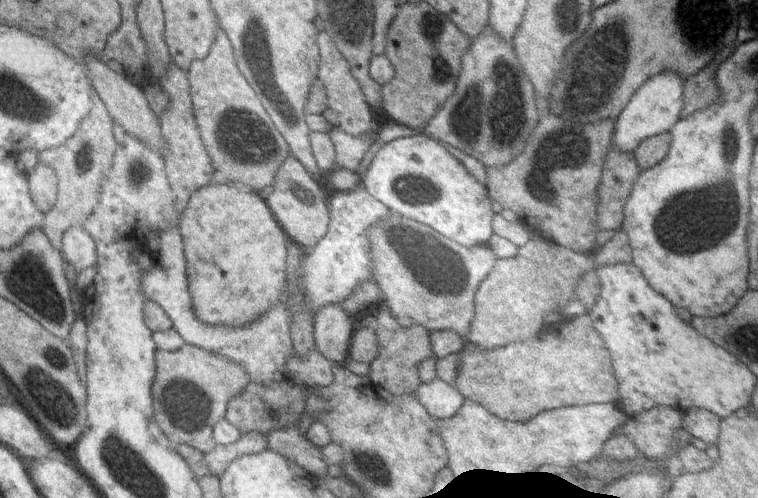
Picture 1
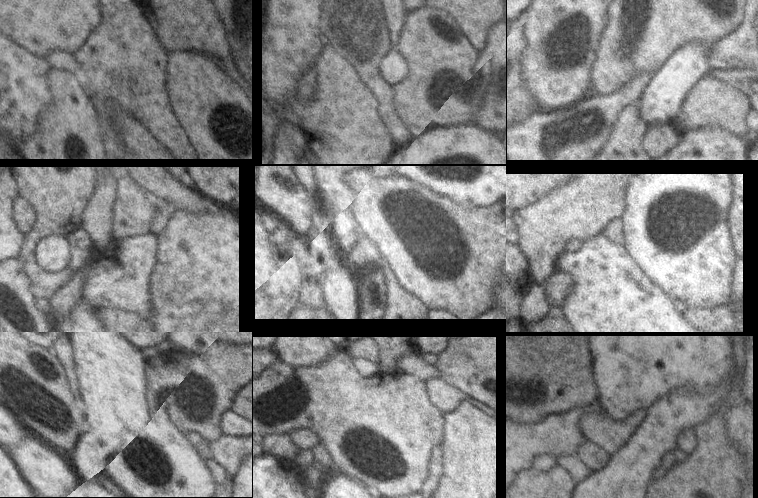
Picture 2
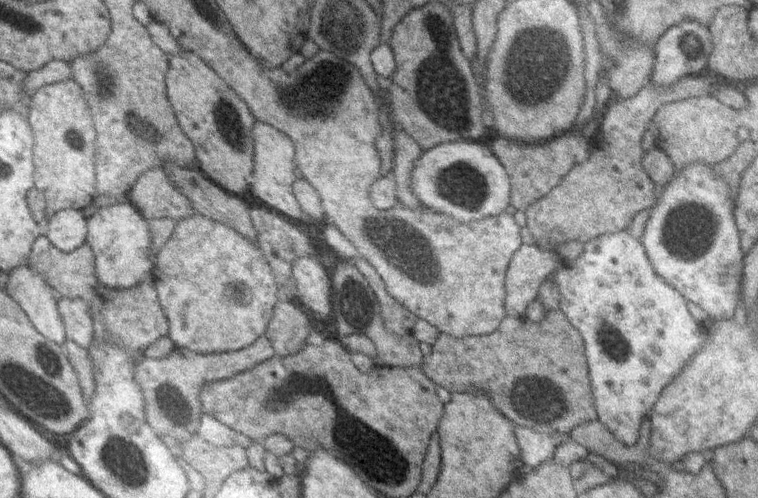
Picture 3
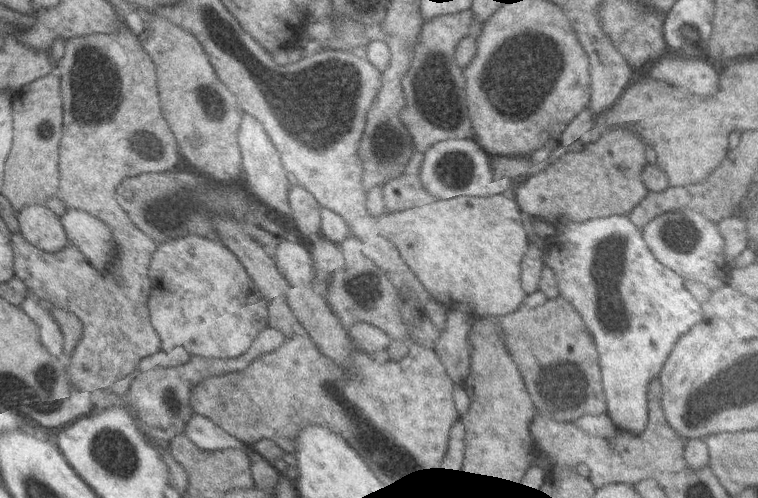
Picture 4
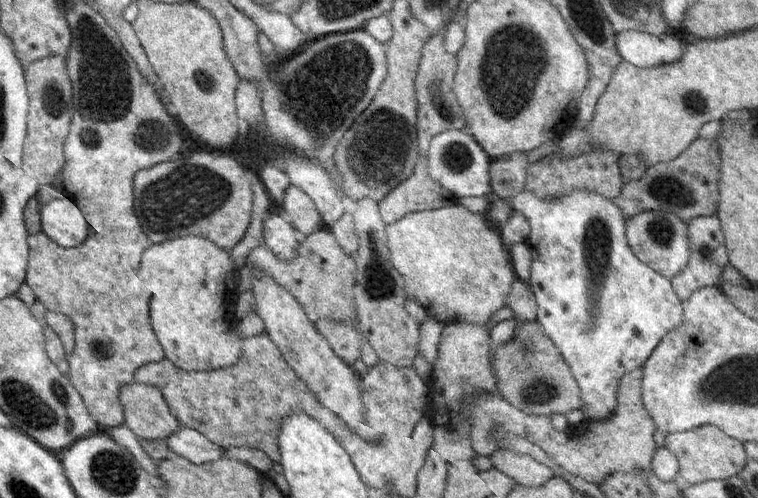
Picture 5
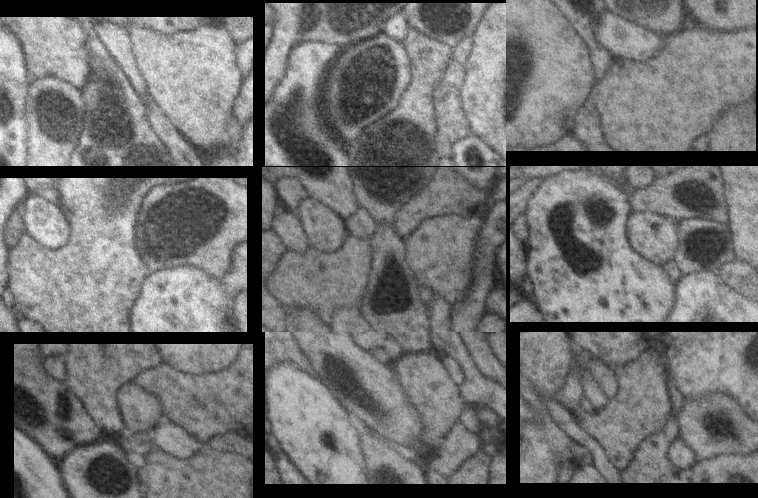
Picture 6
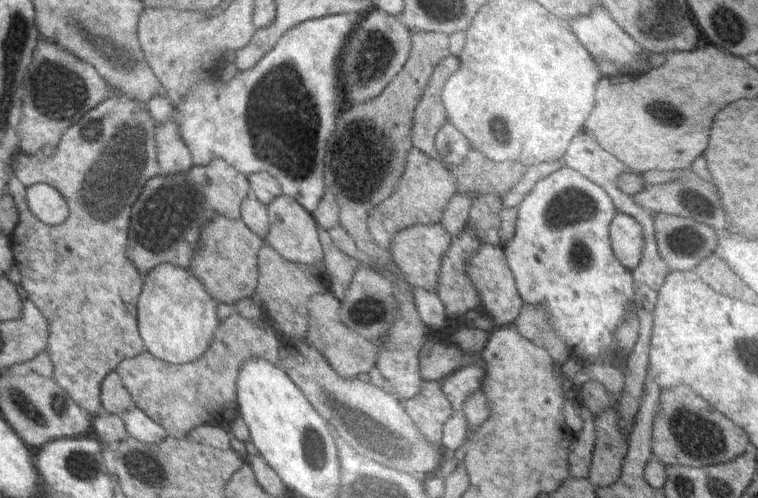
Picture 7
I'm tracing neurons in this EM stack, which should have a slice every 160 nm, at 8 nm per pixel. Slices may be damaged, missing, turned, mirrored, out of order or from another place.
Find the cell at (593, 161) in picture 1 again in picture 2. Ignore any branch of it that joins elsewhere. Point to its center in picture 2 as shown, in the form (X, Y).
(550, 145)

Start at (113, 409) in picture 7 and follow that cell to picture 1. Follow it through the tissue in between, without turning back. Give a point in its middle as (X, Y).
(191, 390)

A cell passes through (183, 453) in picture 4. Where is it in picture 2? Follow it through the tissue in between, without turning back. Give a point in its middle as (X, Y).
(229, 451)

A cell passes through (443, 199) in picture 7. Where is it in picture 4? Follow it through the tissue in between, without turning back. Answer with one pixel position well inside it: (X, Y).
(404, 193)

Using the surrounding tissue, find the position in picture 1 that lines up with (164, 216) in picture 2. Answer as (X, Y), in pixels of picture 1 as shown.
(184, 200)

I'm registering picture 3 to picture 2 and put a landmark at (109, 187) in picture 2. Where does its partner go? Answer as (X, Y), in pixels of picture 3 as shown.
(124, 174)

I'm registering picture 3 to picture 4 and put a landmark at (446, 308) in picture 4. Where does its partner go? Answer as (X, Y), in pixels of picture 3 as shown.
(429, 325)

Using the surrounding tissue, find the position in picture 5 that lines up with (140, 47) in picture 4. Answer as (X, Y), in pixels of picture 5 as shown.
(141, 30)

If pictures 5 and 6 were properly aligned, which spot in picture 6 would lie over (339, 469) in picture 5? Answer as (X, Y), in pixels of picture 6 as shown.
(342, 440)

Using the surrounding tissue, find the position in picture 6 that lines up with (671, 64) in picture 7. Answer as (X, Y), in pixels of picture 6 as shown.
(666, 39)

